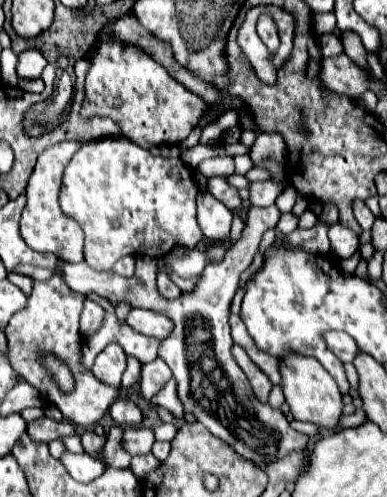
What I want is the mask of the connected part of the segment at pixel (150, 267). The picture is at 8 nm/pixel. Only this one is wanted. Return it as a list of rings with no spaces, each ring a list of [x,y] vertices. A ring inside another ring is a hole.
[[[276,206],[270,208],[248,208],[246,228],[242,238],[234,242],[234,246],[226,252],[222,262],[206,264],[204,272],[196,276],[196,286],[192,294],[180,294],[174,300],[166,300],[156,288],[156,262],[150,258],[136,260],[136,272],[132,278],[124,278],[116,272],[94,272],[86,262],[82,264],[60,264],[66,284],[74,292],[96,292],[106,298],[114,306],[120,302],[130,304],[132,308],[140,308],[140,304],[150,304],[148,308],[160,314],[166,314],[174,320],[174,336],[168,342],[162,342],[158,348],[158,356],[170,366],[172,376],[176,380],[176,394],[184,406],[184,412],[194,414],[194,418],[204,424],[214,436],[226,440],[240,456],[252,462],[274,462],[286,456],[292,450],[304,450],[308,436],[290,428],[286,416],[272,408],[270,404],[260,402],[232,356],[232,336],[228,326],[230,300],[238,290],[240,274],[252,264],[254,254],[258,252],[258,244],[262,234],[268,228],[274,228],[280,218],[280,210]]]

